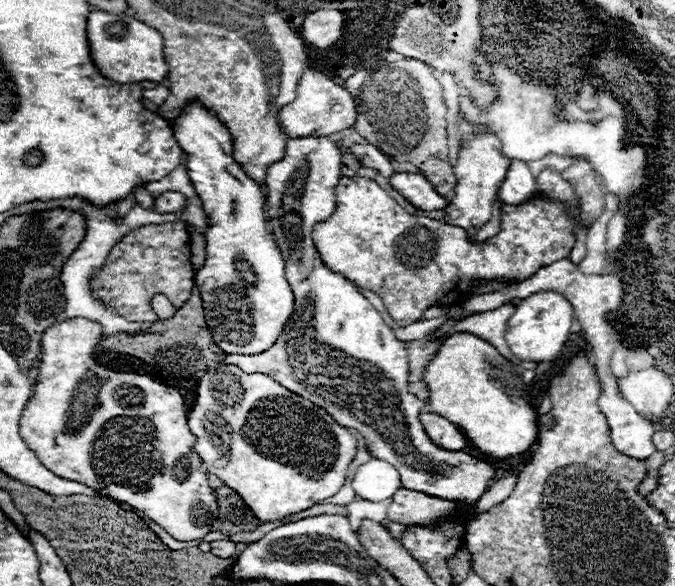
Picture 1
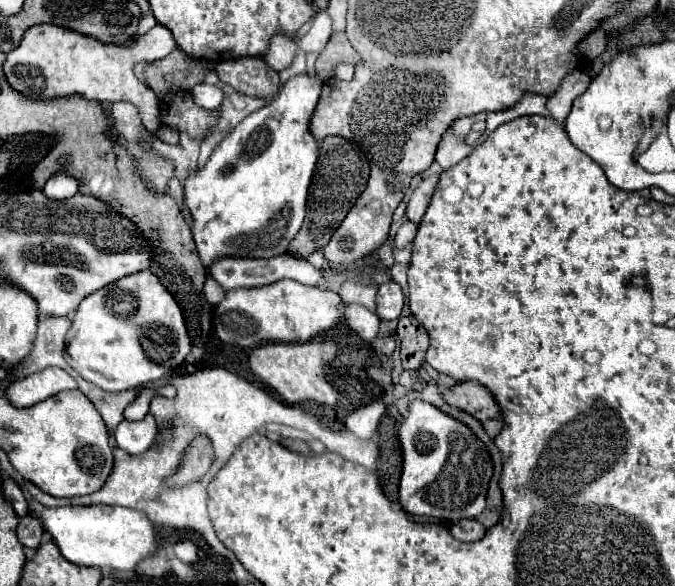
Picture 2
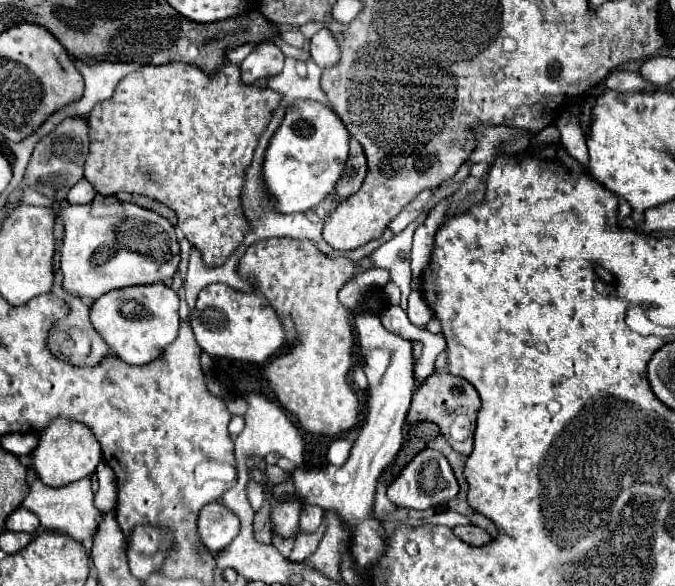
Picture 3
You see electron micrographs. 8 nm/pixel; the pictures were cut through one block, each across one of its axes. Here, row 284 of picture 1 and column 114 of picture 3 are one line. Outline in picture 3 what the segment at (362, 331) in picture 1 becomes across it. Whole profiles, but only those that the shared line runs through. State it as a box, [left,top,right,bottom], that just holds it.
[90,284,178,366]

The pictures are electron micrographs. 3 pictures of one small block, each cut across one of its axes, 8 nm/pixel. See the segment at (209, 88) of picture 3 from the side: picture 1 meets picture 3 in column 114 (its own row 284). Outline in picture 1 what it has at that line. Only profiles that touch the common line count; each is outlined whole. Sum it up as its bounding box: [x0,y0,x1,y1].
[90,222,194,322]

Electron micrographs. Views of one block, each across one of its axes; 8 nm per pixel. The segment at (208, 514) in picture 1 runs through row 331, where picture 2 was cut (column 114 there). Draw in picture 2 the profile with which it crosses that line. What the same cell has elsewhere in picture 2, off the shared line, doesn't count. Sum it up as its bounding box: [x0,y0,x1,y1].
[4,24,176,130]

